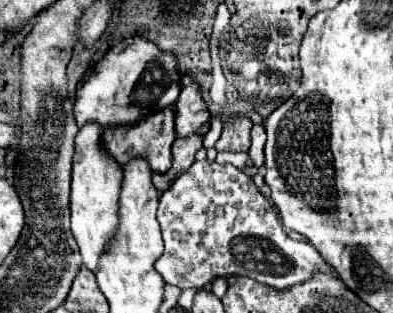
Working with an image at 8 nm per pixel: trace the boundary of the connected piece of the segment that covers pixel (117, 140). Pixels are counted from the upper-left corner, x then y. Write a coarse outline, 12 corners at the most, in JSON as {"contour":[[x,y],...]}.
{"contour":[[175,107],[123,127],[105,127],[103,145],[121,165],[145,157],[171,167]]}

